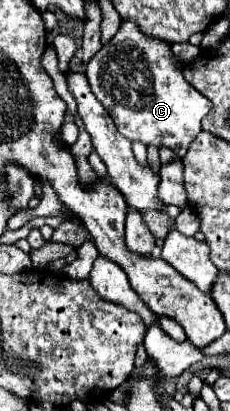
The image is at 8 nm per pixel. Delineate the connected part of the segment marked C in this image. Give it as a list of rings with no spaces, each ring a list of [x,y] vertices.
[[[124,21],[110,43],[102,45],[88,61],[86,77],[92,93],[126,139],[140,141],[146,147],[168,147],[178,157],[186,155],[190,143],[202,131],[202,119],[212,109],[212,103],[184,79],[172,45],[164,39],[150,39],[134,21]]]

